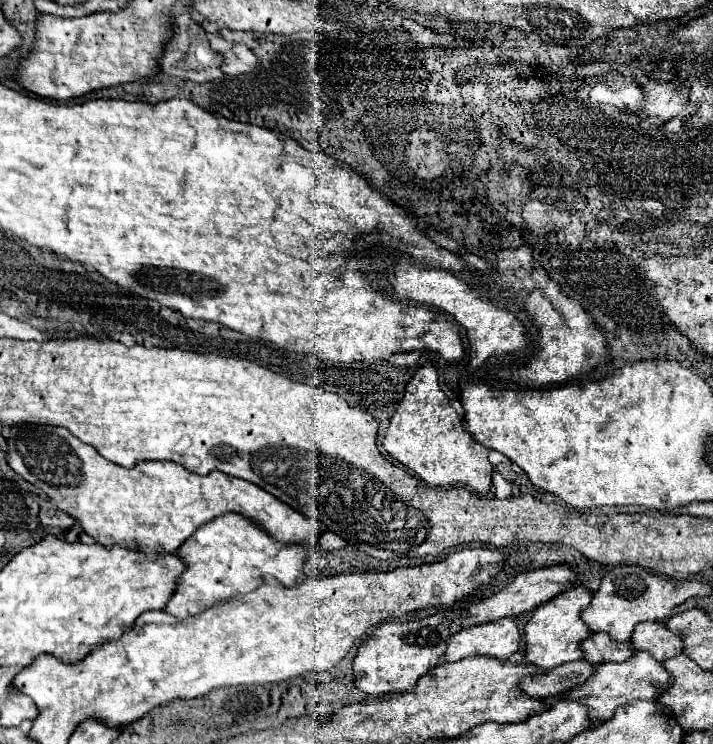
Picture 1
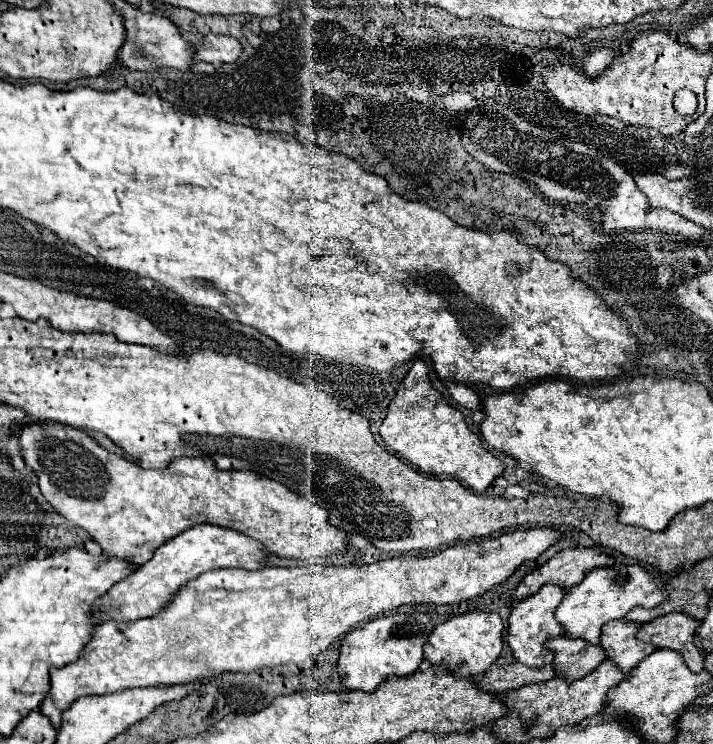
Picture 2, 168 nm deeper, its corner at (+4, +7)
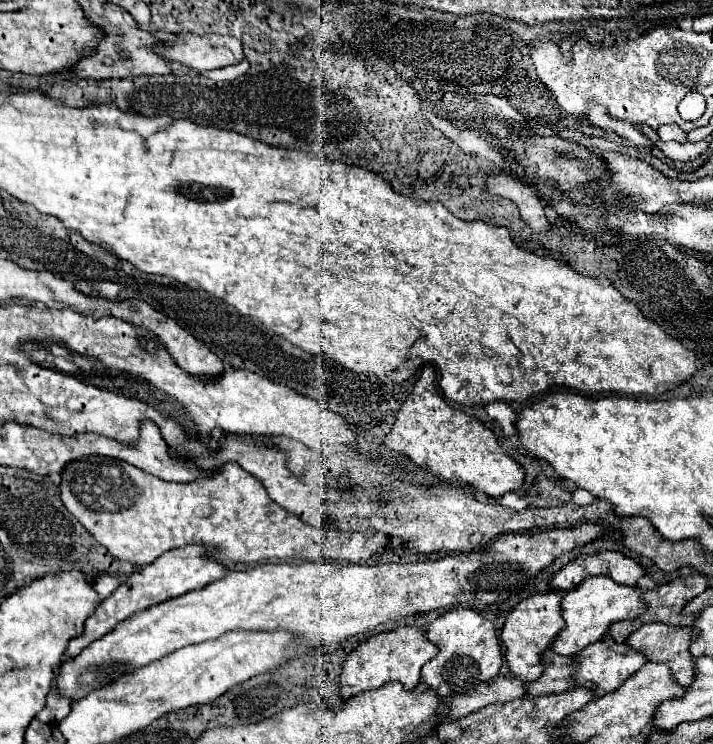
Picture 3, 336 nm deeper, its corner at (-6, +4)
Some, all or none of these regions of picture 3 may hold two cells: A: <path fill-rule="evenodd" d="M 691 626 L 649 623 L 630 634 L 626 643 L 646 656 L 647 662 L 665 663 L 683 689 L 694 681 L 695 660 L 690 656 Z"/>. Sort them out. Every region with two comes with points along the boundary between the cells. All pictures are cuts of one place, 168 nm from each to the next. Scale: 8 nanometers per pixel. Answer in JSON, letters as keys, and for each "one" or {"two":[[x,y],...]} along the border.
{"A":"one"}

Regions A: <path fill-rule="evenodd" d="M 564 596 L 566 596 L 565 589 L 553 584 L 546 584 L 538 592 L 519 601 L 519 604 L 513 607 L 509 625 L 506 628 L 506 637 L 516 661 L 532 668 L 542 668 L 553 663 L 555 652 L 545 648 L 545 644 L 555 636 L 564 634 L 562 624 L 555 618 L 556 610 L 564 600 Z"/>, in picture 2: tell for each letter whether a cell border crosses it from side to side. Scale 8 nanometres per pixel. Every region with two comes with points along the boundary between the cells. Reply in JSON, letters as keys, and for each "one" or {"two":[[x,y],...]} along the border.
{"A":"one"}

